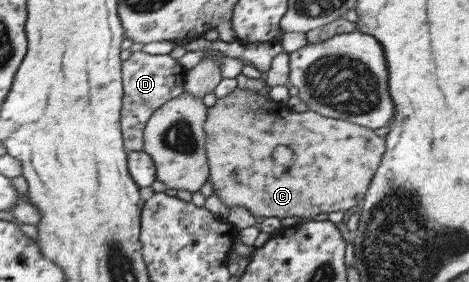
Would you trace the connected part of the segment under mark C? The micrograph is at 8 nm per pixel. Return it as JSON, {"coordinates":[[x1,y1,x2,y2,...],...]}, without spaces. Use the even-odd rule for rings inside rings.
{"coordinates":[[236,87,227,96,220,98,209,108,206,125,204,130,207,133,207,156,211,164,211,185,218,198,230,210,235,207,245,207,250,210,254,216,264,218,275,217,279,220,284,218,311,218,315,215,329,214,337,211,346,212,352,210,354,206,360,206,364,201,372,180,375,179,376,172,380,164,383,163,383,157,387,153,387,141,379,137,375,130,352,123,351,121,341,120,340,118,326,117,317,111,306,110,305,112,296,113,287,104,276,103,268,94,260,95,256,90,242,89],[286,145,293,151,293,159,288,164,278,165,272,158,272,153,276,147]]}

